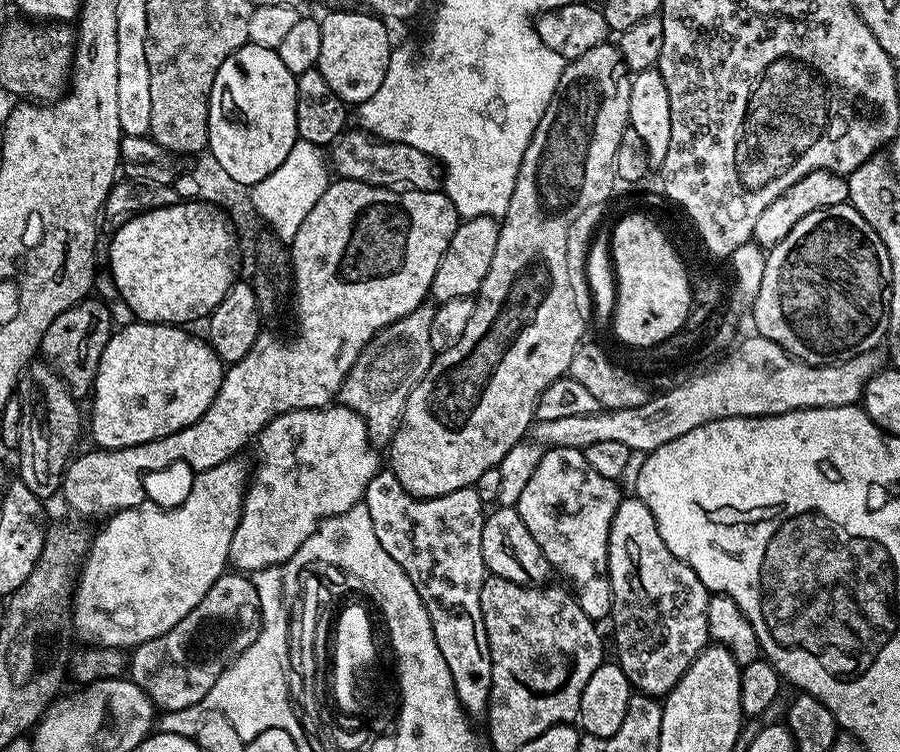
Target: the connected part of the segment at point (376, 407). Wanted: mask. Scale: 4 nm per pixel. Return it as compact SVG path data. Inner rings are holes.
M421 306L410 314L398 318L392 324L381 328L378 335L360 352L360 357L354 362L354 366L348 372L348 377L345 378L344 384L340 387L339 403L343 407L354 410L363 418L369 436L377 445L391 445L392 435L396 433L396 427L400 425L400 419L404 413L406 398L410 398L414 386L418 386L418 382L426 374L426 370L430 370L434 359L434 353L430 346L432 313L431 307Z

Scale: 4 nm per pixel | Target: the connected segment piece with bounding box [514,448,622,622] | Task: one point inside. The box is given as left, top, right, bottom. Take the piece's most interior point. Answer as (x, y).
(569, 507)

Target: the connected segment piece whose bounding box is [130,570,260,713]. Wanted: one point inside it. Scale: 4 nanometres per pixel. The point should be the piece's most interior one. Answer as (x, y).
(176, 670)

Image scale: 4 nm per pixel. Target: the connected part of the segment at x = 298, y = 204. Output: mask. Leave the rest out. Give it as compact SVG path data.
M297 139L296 145L286 154L282 166L274 170L274 174L266 174L262 182L251 185L253 204L259 219L269 224L277 232L279 239L291 242L294 234L298 234L298 226L306 222L306 214L314 210L314 202L326 194L330 183L330 164L326 152L319 144L311 144Z

